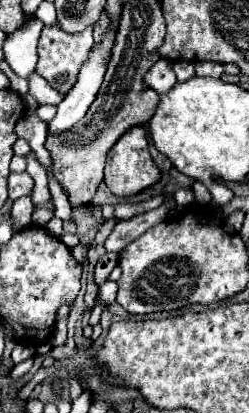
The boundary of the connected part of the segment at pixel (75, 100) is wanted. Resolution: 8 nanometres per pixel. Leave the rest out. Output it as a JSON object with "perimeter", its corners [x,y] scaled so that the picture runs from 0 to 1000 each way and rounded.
{"perimeter":[[[442,61],[442,70],[410,85],[410,99],[369,114],[353,143],[329,153],[297,211],[265,225],[257,245],[233,254],[225,283],[193,298],[201,322],[249,322],[281,312],[345,278],[361,249],[378,245],[418,196],[418,177],[450,138],[458,99],[466,99],[466,80],[458,80],[458,61]]]}

